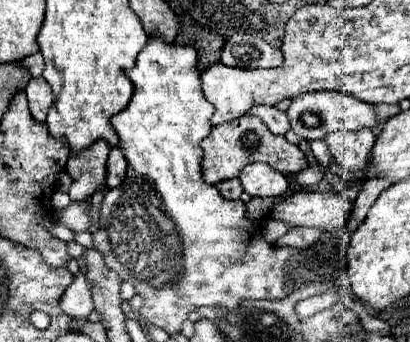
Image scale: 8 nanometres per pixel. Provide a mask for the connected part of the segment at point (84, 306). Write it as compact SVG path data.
M82 273L74 277L70 287L60 297L60 309L70 317L88 317L94 311L90 287Z

